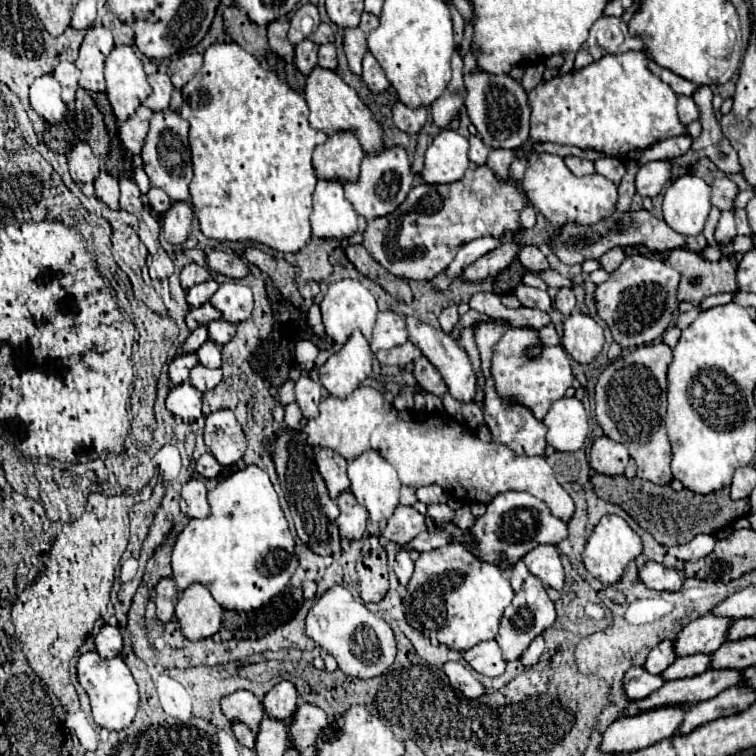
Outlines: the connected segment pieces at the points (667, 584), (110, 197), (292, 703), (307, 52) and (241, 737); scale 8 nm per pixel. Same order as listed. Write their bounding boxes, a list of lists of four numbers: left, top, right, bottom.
[[638,560,682,590],[94,172,118,208],[262,682,298,720],[296,38,318,74],[232,722,256,748]]

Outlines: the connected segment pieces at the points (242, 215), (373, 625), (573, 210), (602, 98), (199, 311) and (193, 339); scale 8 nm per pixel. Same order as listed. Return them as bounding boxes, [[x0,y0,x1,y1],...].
[[180,42,326,254],[306,586,396,680],[520,150,618,226],[528,50,686,156],[186,302,222,330],[182,326,208,354]]

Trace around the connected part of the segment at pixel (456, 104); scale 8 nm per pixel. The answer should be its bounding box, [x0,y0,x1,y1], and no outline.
[430,50,466,130]

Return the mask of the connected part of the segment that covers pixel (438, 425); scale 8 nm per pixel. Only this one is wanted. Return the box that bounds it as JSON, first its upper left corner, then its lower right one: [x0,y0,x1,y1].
[302,386,574,522]

